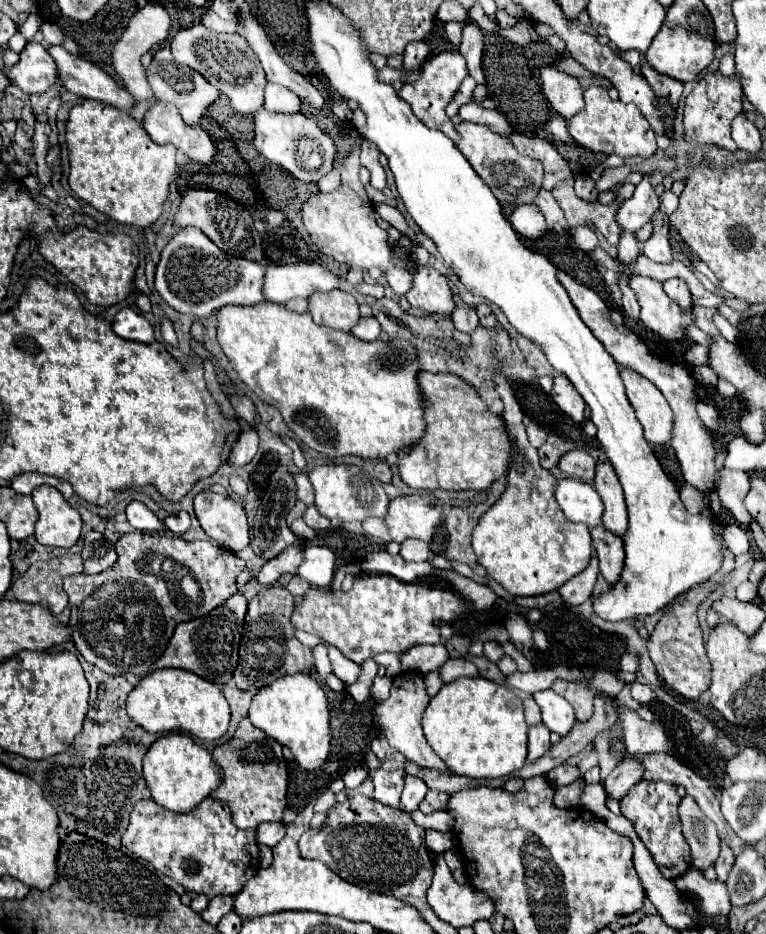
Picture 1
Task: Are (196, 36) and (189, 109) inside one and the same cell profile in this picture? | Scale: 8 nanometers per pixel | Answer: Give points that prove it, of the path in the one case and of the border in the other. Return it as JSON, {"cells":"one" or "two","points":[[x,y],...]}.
{"cells":"two","points":[[168,45],[171,48],[173,59],[177,63],[185,64],[196,70],[198,74],[205,76],[206,80],[212,86],[215,86],[221,94]]}

